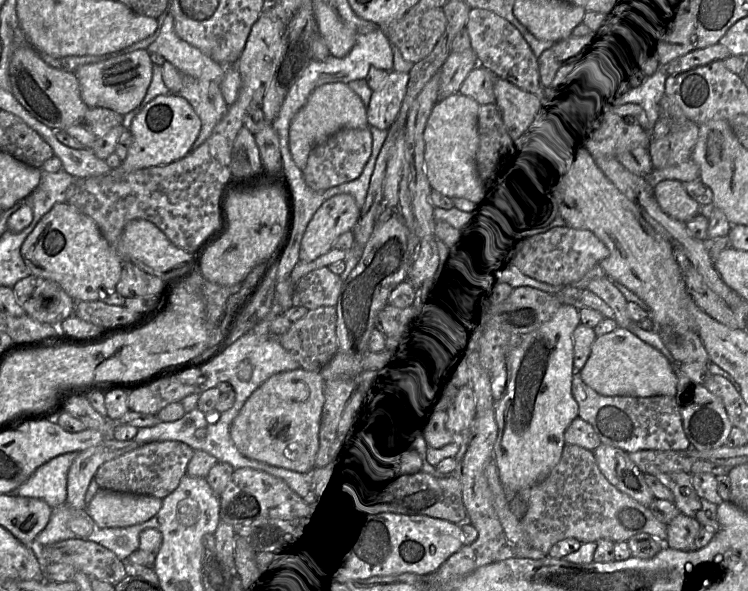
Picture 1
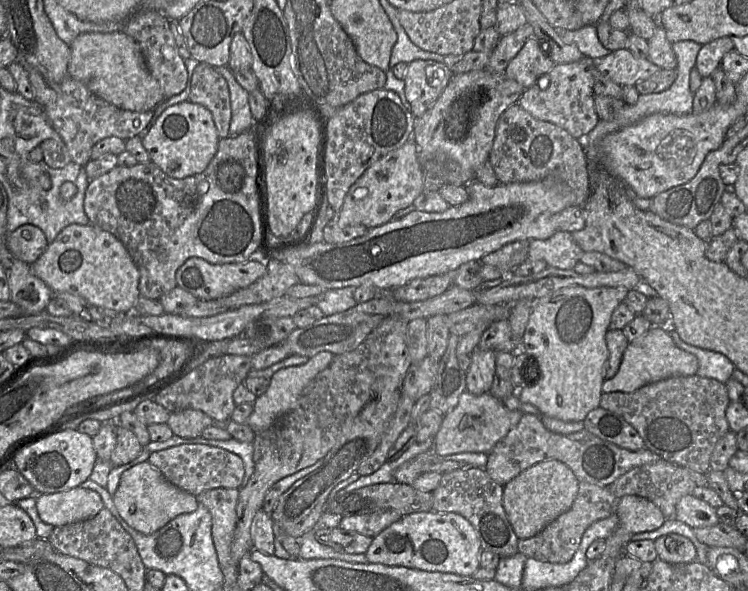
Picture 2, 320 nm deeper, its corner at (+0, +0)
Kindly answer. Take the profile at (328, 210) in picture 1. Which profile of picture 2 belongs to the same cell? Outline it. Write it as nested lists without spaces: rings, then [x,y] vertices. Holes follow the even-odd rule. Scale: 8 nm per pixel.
[[[412,139],[390,151],[357,179],[348,190],[342,207],[337,212],[340,227],[363,225],[368,229],[383,225],[393,219],[395,213],[412,205],[423,193],[424,173],[419,149]]]

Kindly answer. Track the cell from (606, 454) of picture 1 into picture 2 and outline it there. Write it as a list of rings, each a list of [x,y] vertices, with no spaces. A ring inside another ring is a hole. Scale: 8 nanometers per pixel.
[[[686,495],[679,500],[675,520],[692,528],[710,527],[720,522],[716,508],[692,495]]]

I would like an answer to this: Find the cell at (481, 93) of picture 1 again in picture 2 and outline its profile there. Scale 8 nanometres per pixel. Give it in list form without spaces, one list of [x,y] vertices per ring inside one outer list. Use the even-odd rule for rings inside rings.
[[[532,37],[509,62],[504,75],[527,89],[539,82],[539,78],[547,74],[554,65],[555,63],[547,55],[547,49],[542,50],[540,41]]]

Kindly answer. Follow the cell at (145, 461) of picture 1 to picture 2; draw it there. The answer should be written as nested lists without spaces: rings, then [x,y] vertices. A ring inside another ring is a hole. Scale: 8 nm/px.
[[[181,444],[155,451],[150,454],[148,462],[159,469],[174,486],[195,496],[203,491],[215,488],[240,489],[245,475],[244,462],[240,456],[223,448],[203,444]]]

